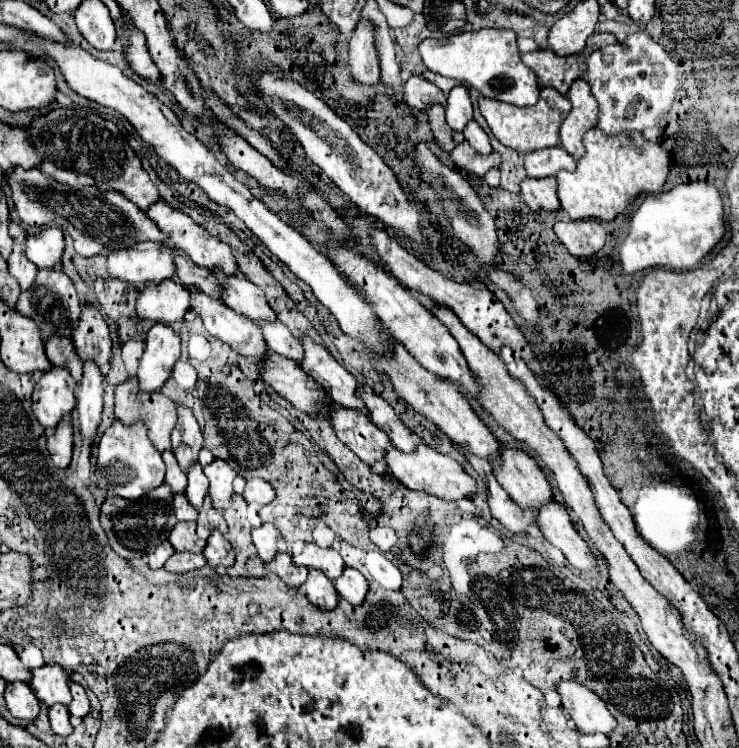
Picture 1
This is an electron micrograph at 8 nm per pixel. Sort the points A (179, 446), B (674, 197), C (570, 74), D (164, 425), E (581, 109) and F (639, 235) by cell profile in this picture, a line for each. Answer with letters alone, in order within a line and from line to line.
A
B F
C
D
E

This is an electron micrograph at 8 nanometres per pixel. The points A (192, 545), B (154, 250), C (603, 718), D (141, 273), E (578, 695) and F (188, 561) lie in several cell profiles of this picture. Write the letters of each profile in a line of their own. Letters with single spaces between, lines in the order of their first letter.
A
B D
C E
F

